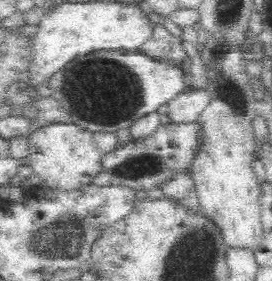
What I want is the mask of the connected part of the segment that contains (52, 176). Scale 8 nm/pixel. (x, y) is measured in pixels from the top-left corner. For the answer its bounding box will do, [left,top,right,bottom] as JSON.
[27,121,103,189]

